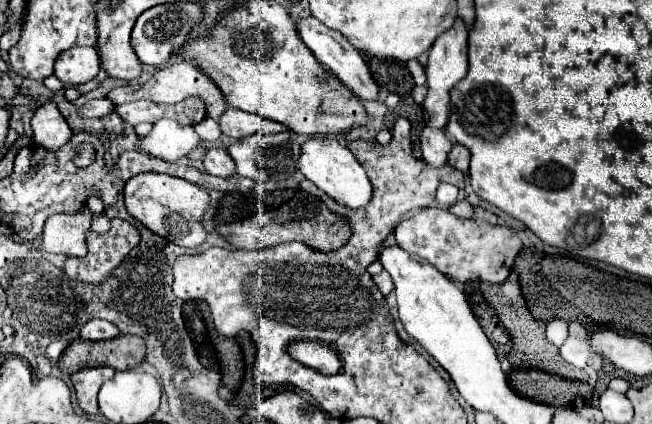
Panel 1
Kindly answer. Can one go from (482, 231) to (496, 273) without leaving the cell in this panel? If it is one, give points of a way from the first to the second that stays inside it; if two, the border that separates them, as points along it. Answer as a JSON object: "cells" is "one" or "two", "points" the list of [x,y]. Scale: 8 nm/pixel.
{"cells":"one","points":[[489,235]]}

